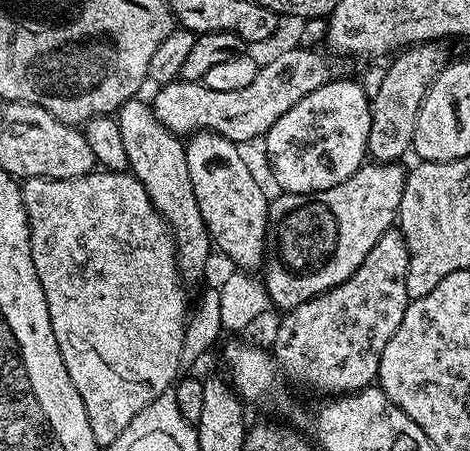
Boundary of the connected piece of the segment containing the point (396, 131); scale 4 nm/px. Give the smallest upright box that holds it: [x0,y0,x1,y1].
[367,41,449,162]

